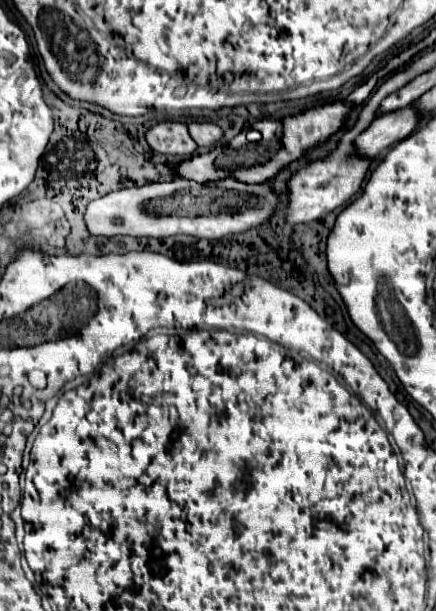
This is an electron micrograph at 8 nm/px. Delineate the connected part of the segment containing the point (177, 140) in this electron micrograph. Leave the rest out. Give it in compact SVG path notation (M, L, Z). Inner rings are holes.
M167 120L151 126L145 132L145 140L155 152L161 154L177 154L189 158L197 150L197 144L187 132L187 126L177 120Z

